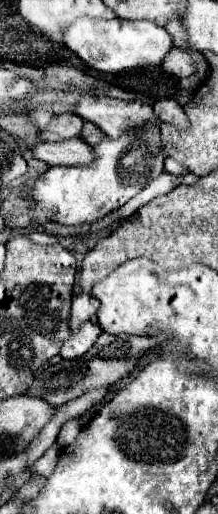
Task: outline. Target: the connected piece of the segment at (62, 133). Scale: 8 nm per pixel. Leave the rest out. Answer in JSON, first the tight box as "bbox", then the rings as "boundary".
{"bbox":[41,112,83,142],"boundary":[[[69,112],[69,114],[61,114],[55,116],[53,122],[49,124],[49,128],[45,132],[41,132],[41,140],[49,140],[49,142],[65,142],[69,138],[77,138],[81,134],[83,128],[83,118]]]}

